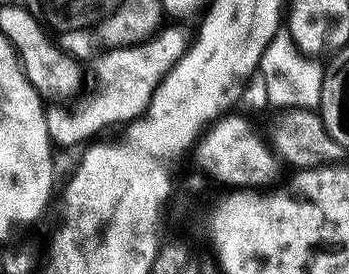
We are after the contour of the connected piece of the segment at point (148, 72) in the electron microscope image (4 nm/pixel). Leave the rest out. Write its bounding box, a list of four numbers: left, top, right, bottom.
[46,24,191,146]

